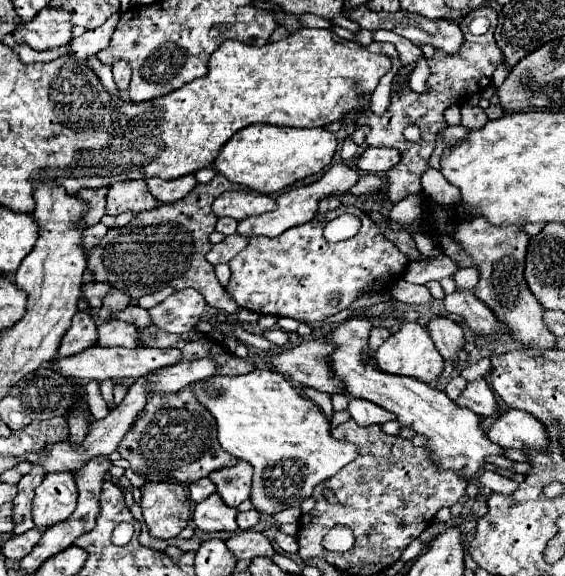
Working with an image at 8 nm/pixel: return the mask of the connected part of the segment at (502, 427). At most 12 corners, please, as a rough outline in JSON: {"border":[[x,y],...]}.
{"border":[[509,409],[487,437],[505,449],[549,451],[547,429]]}

